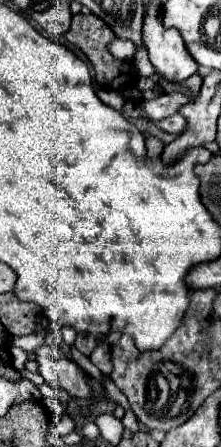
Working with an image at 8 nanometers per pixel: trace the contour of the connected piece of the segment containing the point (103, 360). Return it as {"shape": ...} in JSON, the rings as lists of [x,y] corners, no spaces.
{"shape":[[[100,342],[94,352],[90,354],[90,360],[96,362],[96,366],[100,368],[103,375],[109,376],[112,372],[112,362],[110,362],[110,346],[106,342]]]}

